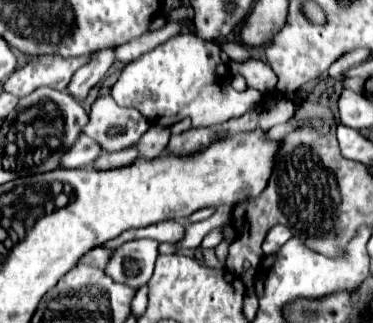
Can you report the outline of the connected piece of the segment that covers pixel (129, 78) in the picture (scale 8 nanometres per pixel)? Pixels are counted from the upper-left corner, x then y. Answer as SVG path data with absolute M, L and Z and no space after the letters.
M191 32L177 34L159 44L159 48L143 54L143 58L127 64L111 88L111 96L119 106L139 110L157 126L173 126L187 116L191 116L193 126L223 124L261 104L263 94L255 88L247 88L245 92L221 90L221 82L229 78L229 68L221 62L219 54L219 46L213 42L205 42Z

